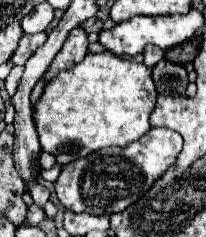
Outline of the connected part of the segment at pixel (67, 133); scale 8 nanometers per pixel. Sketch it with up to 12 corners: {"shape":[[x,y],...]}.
{"shape":[[88,53],[34,105],[66,165],[150,131],[142,55]]}

